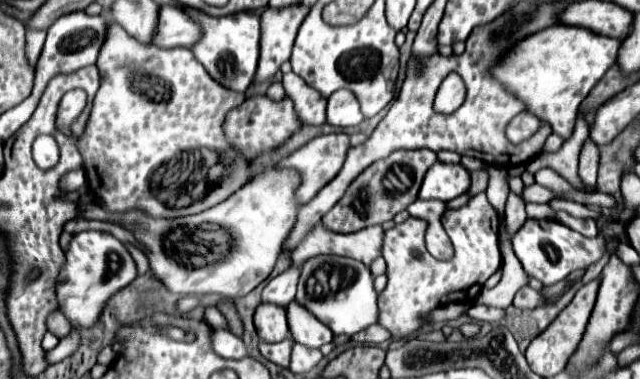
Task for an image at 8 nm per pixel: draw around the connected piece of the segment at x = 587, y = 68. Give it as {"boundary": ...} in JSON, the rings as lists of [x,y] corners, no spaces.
{"boundary":[[[551,25],[541,33],[533,33],[533,37],[525,37],[525,41],[521,41],[521,45],[517,45],[517,49],[513,49],[497,69],[493,69],[493,77],[525,103],[525,111],[549,123],[553,133],[569,139],[575,129],[581,101],[615,63],[619,47],[621,41],[597,35],[583,27]]]}

